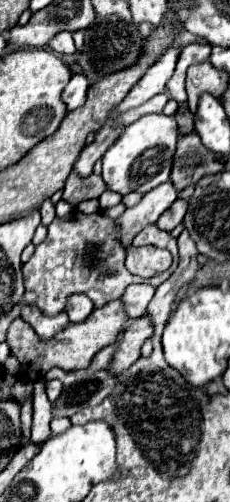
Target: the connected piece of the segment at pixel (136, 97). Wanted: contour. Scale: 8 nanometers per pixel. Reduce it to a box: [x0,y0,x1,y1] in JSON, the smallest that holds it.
[110,47,180,117]

